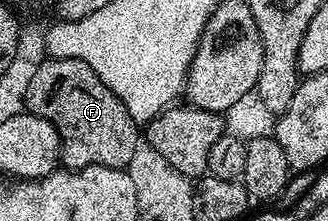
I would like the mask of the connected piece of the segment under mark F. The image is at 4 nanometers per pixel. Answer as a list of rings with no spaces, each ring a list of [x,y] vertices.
[[[79,58],[45,59],[38,65],[27,87],[24,108],[47,119],[59,131],[61,140],[60,164],[66,170],[86,169],[102,165],[112,169],[125,169],[131,155],[139,148],[138,122],[131,119],[127,107]]]

